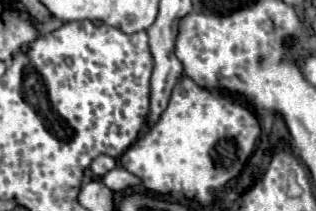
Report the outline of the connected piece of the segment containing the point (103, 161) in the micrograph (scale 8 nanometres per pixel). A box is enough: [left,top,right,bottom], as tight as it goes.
[91,154,117,176]

